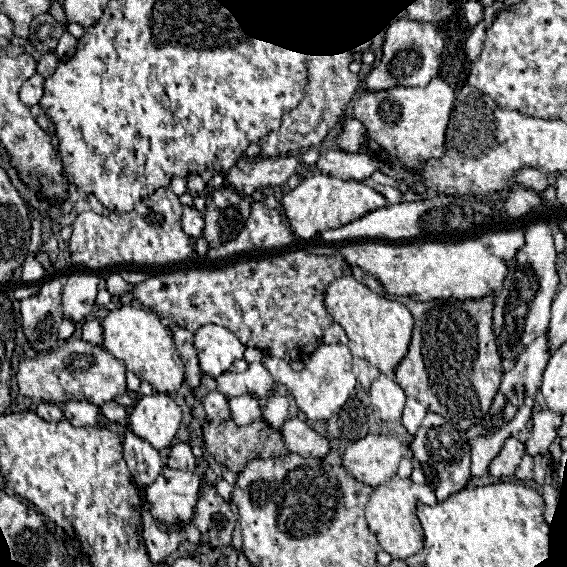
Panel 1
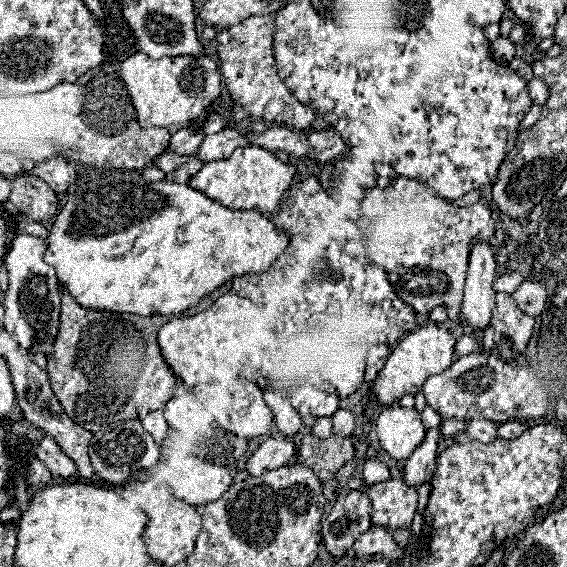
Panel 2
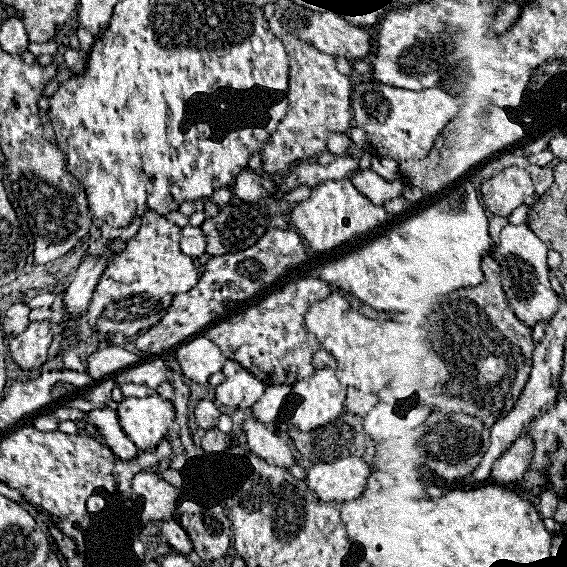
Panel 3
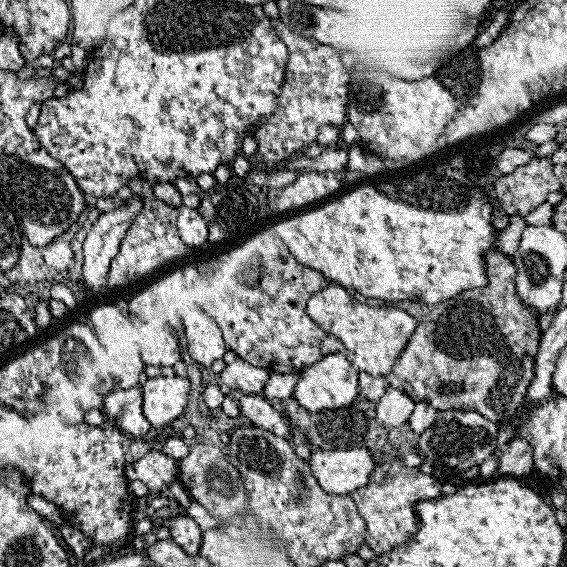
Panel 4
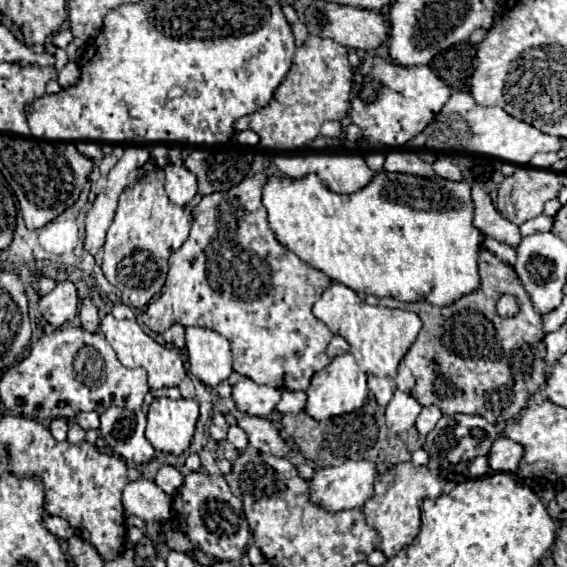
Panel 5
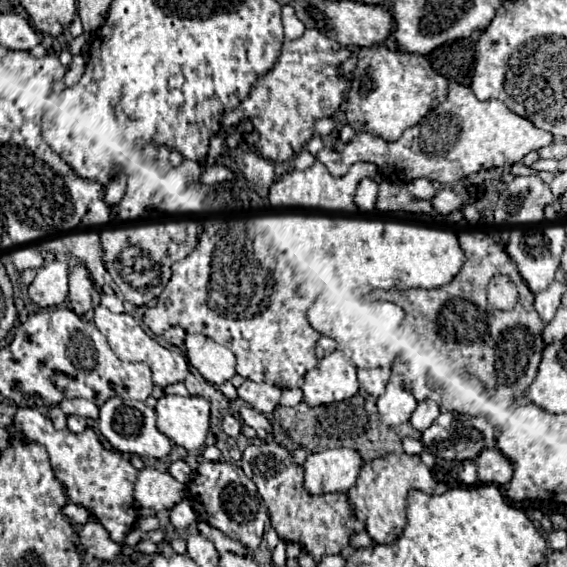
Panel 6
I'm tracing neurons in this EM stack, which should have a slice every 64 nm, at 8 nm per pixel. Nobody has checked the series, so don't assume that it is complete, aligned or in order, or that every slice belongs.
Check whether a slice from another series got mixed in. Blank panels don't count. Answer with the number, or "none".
none

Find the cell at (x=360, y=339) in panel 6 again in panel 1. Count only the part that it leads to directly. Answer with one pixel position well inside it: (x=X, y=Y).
(x=382, y=332)

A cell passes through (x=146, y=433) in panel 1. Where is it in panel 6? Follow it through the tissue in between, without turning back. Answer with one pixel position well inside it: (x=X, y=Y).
(x=183, y=420)

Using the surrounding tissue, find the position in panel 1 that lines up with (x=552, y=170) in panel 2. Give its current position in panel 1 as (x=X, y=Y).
(x=20, y=171)

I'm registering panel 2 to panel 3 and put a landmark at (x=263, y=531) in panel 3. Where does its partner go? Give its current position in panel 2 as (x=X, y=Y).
(x=283, y=533)

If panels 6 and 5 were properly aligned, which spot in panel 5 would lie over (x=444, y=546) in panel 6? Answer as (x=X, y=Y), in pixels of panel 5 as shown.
(x=453, y=542)

